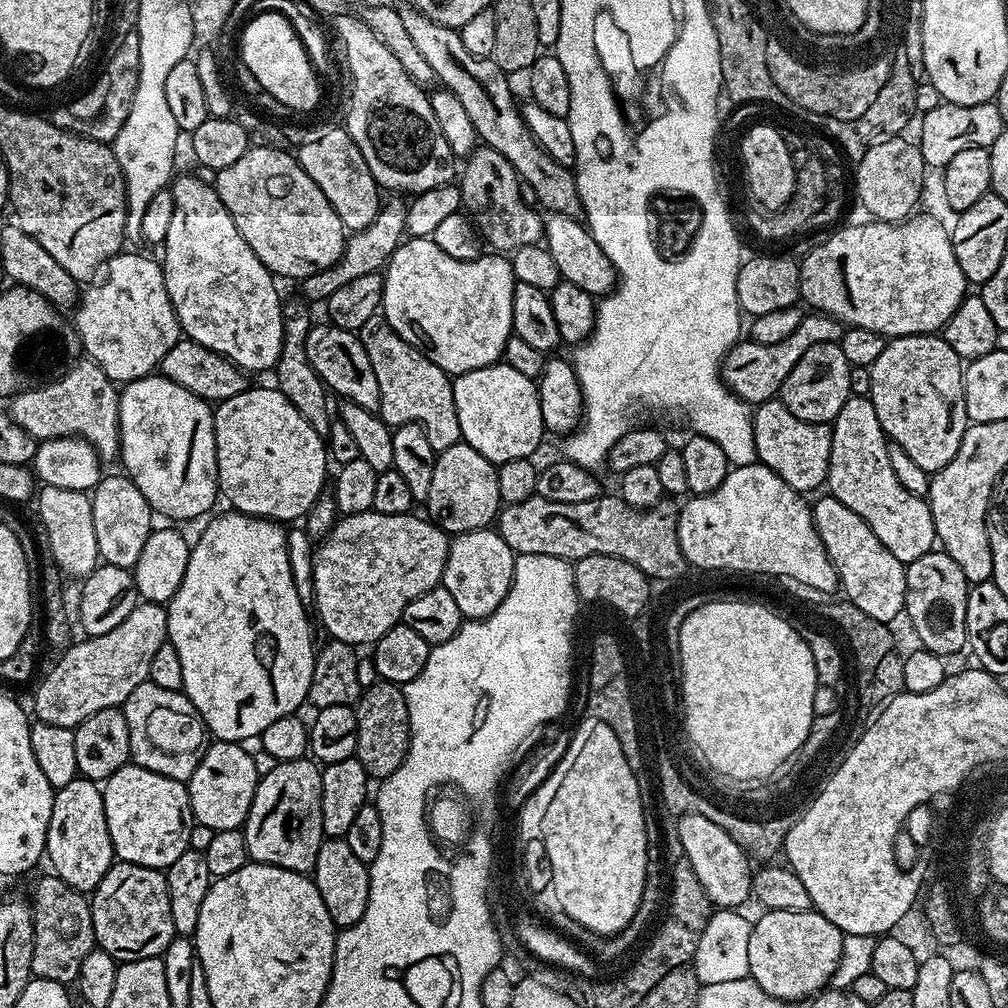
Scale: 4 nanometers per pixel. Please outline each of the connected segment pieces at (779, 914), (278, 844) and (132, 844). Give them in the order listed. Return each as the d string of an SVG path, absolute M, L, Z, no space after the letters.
M815 910L806 912L765 911L760 915L764 916L755 917L750 934L749 977L754 982L758 982L758 986L762 986L766 994L774 998L799 1002L804 999L807 1001L817 995L829 983L827 980L835 974L836 967L840 964L840 955L844 952L844 940L846 941L845 933L841 932L838 926L834 926L830 918L826 918L821 912Z
M312 758L276 763L270 774L260 777L242 831L249 857L255 863L311 873L316 867L320 843L326 839L322 826L321 765Z
M129 762L123 764L109 780L103 781L102 791L106 826L110 830L112 851L117 861L166 870L183 852L189 851L188 843L194 821L185 781L154 774L154 770L146 770L142 766Z

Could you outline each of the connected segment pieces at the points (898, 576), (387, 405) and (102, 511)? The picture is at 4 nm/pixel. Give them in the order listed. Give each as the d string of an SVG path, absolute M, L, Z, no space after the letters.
M824 494L817 504L811 505L811 509L818 538L822 538L822 546L838 574L840 588L848 601L876 620L892 622L896 615L901 615L906 602L906 565L894 558L865 520L858 518L850 506L842 506L836 496Z
M377 314L364 321L358 335L366 354L370 354L370 366L374 366L374 374L378 378L380 419L389 426L419 424L427 434L430 446L438 454L461 443L449 373L430 362L420 349L410 346L410 342L400 337L383 315Z
M105 475L90 493L94 510L94 538L96 551L103 563L132 570L142 554L142 546L146 546L146 538L150 538L154 530L154 513L146 498L142 498L142 490L138 490L127 475L119 475Z

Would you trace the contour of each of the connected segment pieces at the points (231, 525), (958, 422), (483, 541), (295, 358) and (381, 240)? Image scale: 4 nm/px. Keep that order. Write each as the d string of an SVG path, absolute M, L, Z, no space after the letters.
M227 510L221 516L213 515L208 525L204 528L204 533L201 534L197 540L191 545L192 553L190 558L186 562L186 574L182 574L182 586L178 586L178 590L174 594L174 598L169 600L166 607L168 610L168 639L167 643L174 646L174 650L178 650L178 662L182 662L182 682L184 687L182 689L185 696L188 697L188 701L193 704L198 710L198 714L202 719L204 719L204 727L209 733L213 732L213 737L216 740L231 740L233 742L249 742L248 740L255 741L261 734L266 730L266 726L271 726L274 722L278 722L278 718L283 716L291 716L293 714L299 713L300 707L305 707L308 691L310 690L310 682L312 681L312 675L314 674L314 662L316 661L317 649L312 648L312 628L308 625L308 613L310 616L309 609L304 606L302 599L298 598L297 587L294 584L294 574L292 573L293 562L291 560L291 554L288 553L288 538L289 533L280 528L281 525L274 520L263 520L261 516L248 516L245 512L237 512L235 510Z
M943 335L898 336L889 339L884 345L878 362L871 367L869 397L874 406L874 414L878 414L878 422L884 435L891 443L897 444L910 456L915 465L926 473L942 470L954 454L958 454L958 446L962 446L964 431L970 423L966 414L966 394L964 393L964 369L958 354L946 341Z
M491 527L457 532L451 537L442 587L450 590L465 621L485 620L508 599L512 581L517 575L516 560L518 561L517 553L510 546L506 546L499 532Z
M300 298L288 299L283 303L283 344L279 360L274 369L276 387L284 397L302 414L306 422L321 438L331 432L332 418L328 410L329 395L324 383L318 378L317 372L310 366L306 358L305 342L312 327L310 316L306 312L307 303Z
M385 203L374 218L374 222L370 222L370 226L366 226L360 232L351 233L345 239L344 249L337 264L318 274L310 274L304 280L299 281L298 288L301 292L299 295L308 302L312 302L312 300L327 302L334 293L342 290L342 286L346 286L346 282L354 282L354 278L362 278L362 274L380 272L387 265L393 250L401 244L402 237L405 235L404 210L405 205L403 203Z

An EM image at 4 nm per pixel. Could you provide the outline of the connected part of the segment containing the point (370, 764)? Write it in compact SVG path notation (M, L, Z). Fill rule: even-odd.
M379 679L376 684L361 691L354 707L358 718L358 746L355 759L362 762L373 781L379 782L394 774L394 770L402 766L408 753L409 722L404 689L399 684Z

